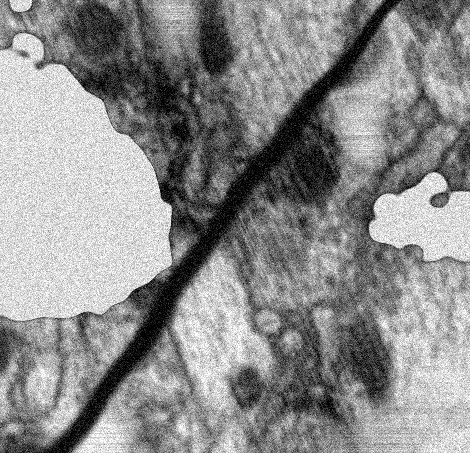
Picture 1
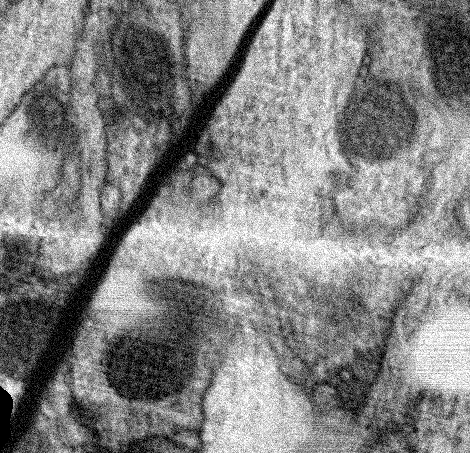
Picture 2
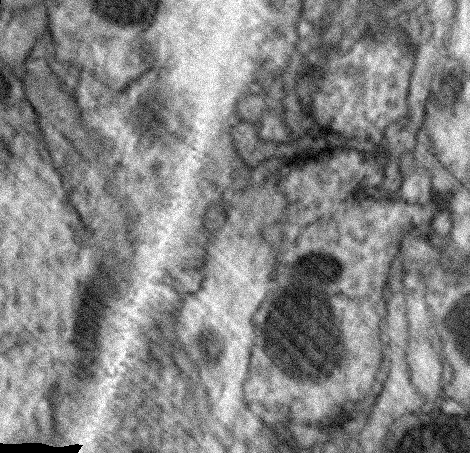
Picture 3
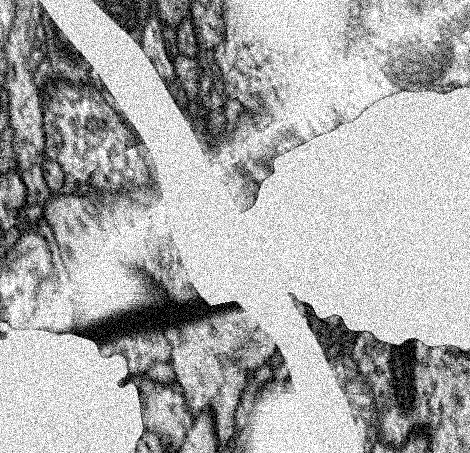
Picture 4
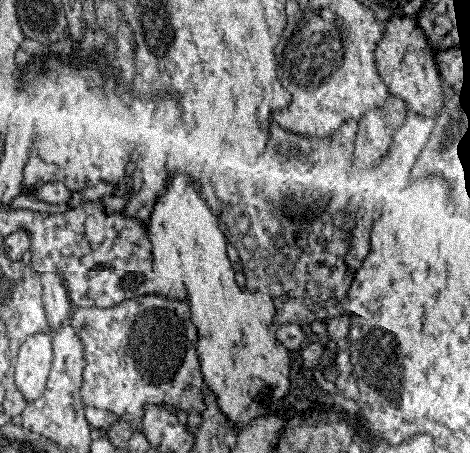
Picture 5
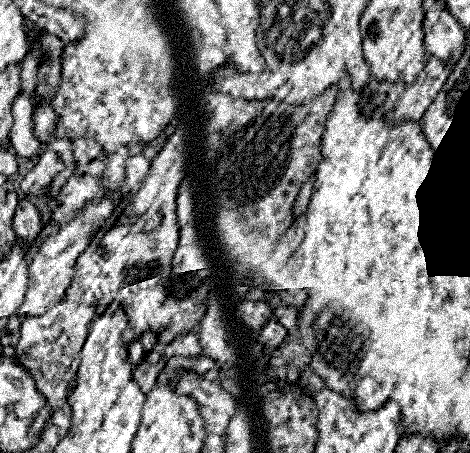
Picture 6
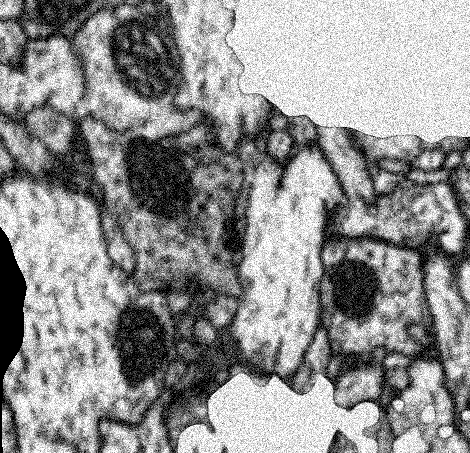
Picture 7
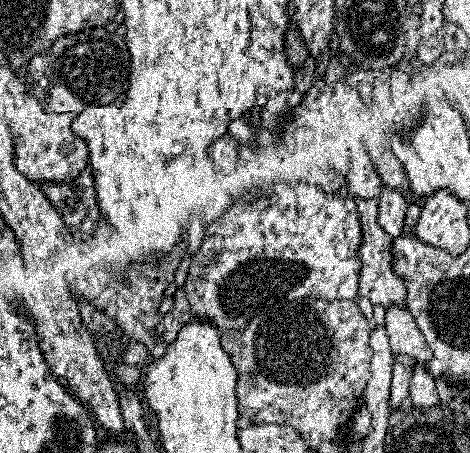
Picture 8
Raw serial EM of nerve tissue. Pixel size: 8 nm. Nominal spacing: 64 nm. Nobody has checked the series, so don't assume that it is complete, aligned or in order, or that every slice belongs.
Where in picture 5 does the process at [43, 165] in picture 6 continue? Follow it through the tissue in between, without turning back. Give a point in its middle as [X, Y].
[16, 244]

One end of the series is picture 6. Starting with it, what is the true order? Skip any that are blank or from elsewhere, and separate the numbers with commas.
6, 7, 5, 1, 3, 4, 2, 8

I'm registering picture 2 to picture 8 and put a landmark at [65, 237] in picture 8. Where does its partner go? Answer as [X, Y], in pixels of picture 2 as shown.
[420, 289]

